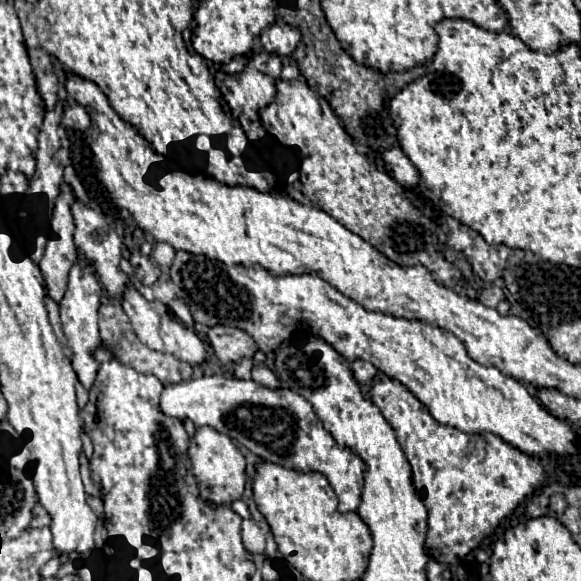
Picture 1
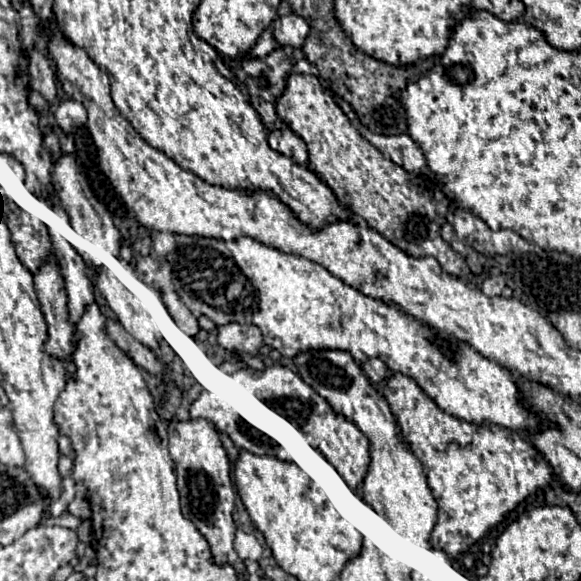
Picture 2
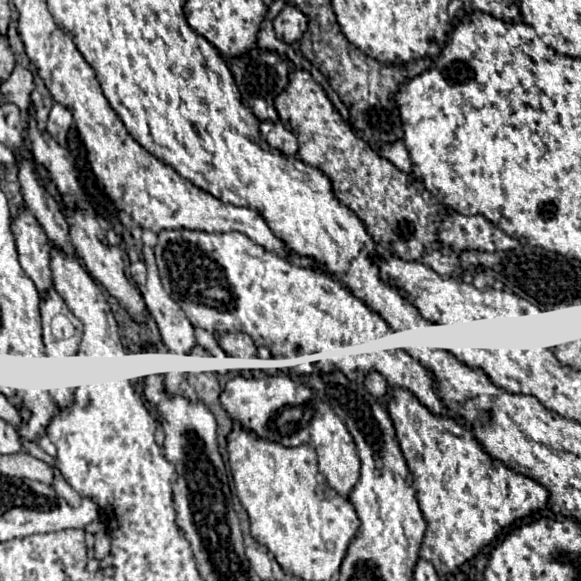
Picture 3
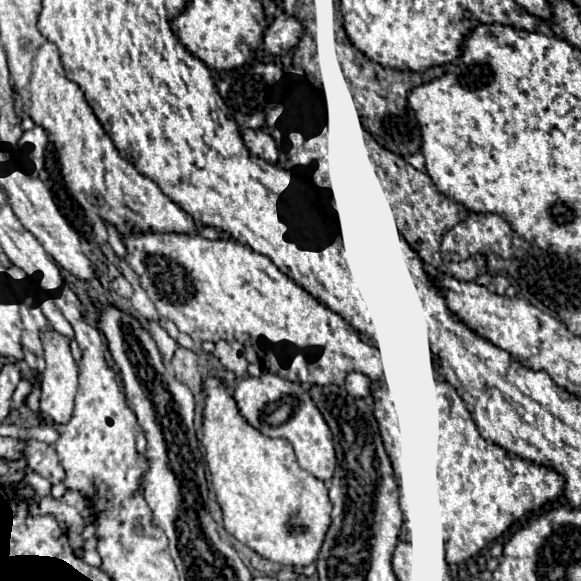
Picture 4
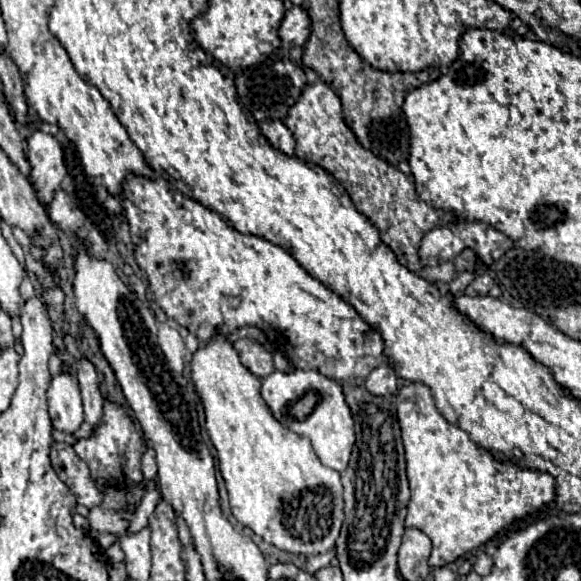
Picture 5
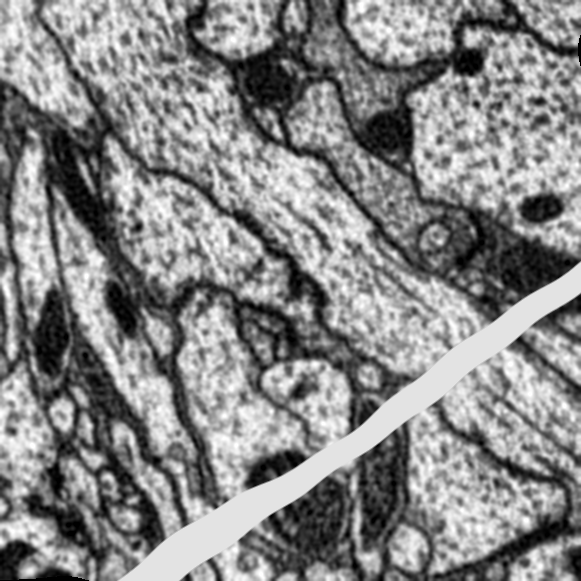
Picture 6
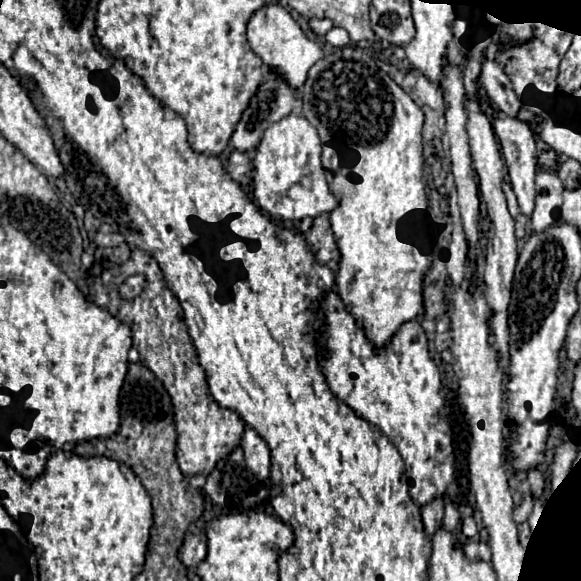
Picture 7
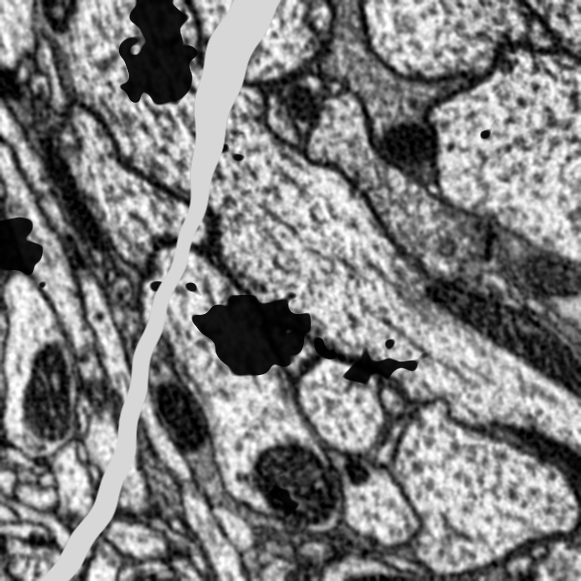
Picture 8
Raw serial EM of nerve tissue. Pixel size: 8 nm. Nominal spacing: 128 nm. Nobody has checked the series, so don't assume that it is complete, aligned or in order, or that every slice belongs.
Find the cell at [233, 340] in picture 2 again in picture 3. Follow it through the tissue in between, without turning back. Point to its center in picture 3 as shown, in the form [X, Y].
[240, 346]

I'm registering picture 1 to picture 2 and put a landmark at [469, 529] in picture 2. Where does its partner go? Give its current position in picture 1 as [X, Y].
[462, 536]

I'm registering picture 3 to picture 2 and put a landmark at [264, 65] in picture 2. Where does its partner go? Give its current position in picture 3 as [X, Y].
[258, 60]

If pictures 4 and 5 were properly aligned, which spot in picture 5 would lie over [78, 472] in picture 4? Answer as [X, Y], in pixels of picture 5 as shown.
[93, 470]

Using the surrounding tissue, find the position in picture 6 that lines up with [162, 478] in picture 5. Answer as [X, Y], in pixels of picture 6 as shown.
[152, 465]

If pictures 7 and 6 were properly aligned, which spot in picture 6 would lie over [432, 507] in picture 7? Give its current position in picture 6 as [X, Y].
[80, 119]

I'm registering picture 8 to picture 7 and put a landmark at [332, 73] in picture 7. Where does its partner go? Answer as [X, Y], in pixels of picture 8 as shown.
[336, 517]

